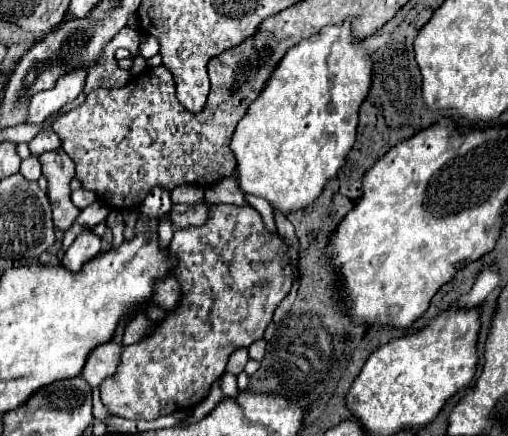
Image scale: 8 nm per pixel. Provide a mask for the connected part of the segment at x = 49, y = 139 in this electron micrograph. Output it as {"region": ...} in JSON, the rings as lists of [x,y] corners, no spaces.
{"region":[[[52,128],[39,132],[29,143],[32,155],[39,155],[44,151],[54,151],[61,146],[60,139]]]}

